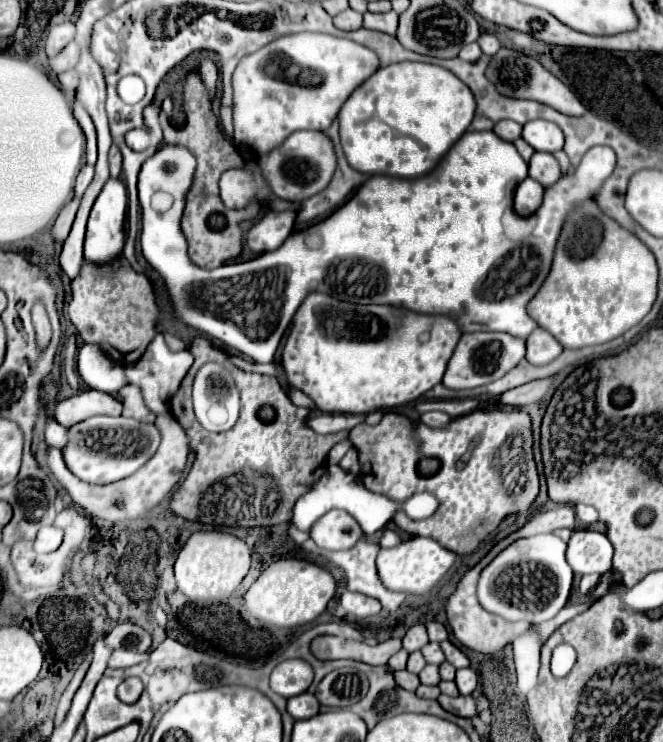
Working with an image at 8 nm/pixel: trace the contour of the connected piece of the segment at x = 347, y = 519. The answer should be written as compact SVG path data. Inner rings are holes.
M330 510L312 526L310 538L316 542L318 548L334 552L350 550L360 538L364 538L364 532L360 530L356 518L352 518L348 512Z

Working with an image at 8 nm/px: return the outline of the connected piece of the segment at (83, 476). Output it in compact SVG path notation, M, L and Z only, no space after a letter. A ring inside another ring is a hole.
M92 416L68 428L68 442L62 448L64 462L76 478L92 484L112 484L134 474L144 466L160 444L160 432L154 424L144 424L132 418Z

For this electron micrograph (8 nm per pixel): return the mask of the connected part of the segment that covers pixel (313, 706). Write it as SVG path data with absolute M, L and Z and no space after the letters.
M304 692L304 694L298 694L294 698L288 700L288 714L294 718L294 720L306 720L306 718L312 718L316 716L320 710L320 704L316 700L314 694L310 692Z

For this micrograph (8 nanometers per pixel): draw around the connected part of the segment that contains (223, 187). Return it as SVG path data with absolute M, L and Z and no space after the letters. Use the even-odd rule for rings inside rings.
M246 162L244 170L228 170L220 178L220 196L228 208L244 208L254 196L268 202L272 210L296 210L292 202L276 198L264 182L256 162Z

